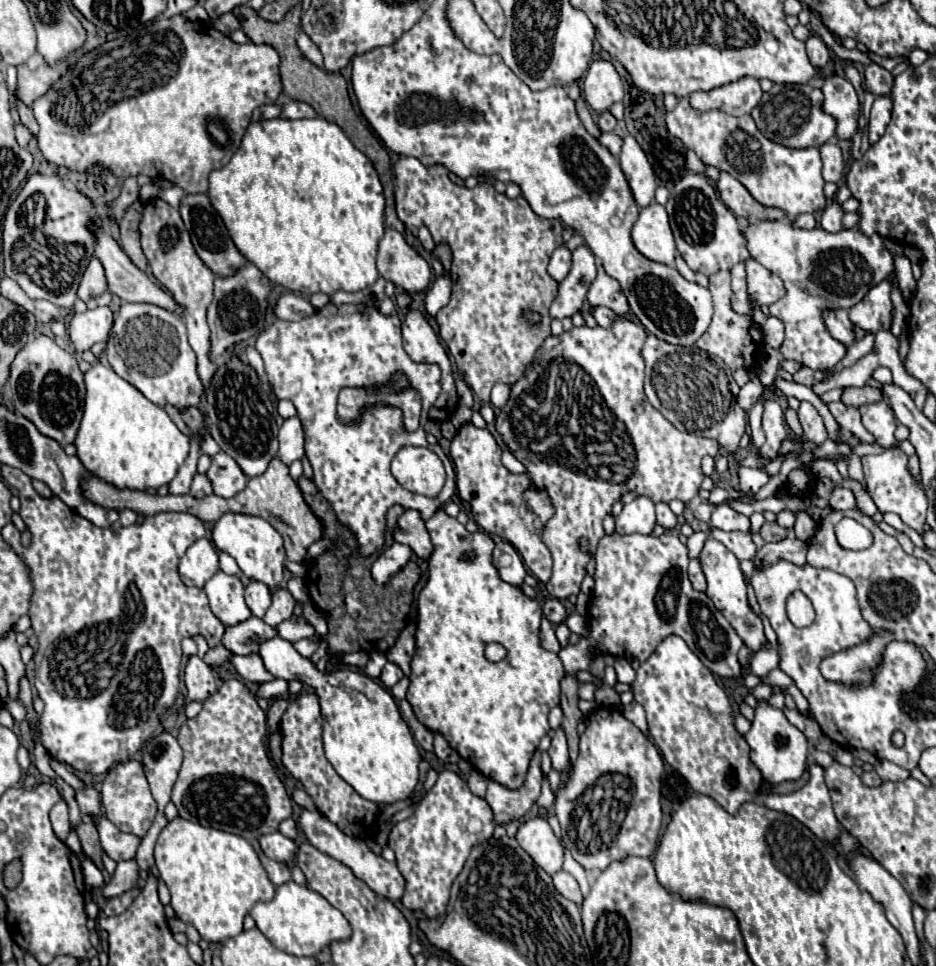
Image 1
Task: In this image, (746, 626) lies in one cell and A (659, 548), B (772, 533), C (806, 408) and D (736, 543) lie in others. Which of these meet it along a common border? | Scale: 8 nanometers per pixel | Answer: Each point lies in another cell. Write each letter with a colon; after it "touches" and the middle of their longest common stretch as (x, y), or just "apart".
A: touches (724, 617)
B: apart
C: apart
D: touches (726, 548)

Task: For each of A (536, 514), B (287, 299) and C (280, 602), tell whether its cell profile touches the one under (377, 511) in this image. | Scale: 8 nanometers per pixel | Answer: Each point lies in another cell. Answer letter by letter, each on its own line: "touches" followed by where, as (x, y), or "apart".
A: touches (454, 471)
B: touches (295, 320)
C: apart

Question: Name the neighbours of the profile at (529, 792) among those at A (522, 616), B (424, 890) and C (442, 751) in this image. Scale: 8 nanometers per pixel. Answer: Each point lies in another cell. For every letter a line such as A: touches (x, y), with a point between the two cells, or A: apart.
A: touches (524, 779)
B: touches (491, 808)
C: apart

